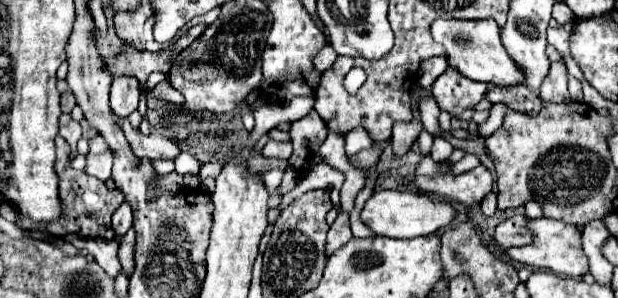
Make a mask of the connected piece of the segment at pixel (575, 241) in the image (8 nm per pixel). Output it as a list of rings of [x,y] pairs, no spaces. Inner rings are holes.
[[[538,218],[538,220],[528,220],[528,228],[532,232],[532,242],[526,246],[514,246],[508,248],[506,254],[520,264],[528,264],[534,268],[544,268],[560,276],[574,276],[580,278],[582,274],[588,272],[588,262],[582,252],[582,240],[580,240],[580,228],[570,226],[560,220],[550,220],[550,218]]]

